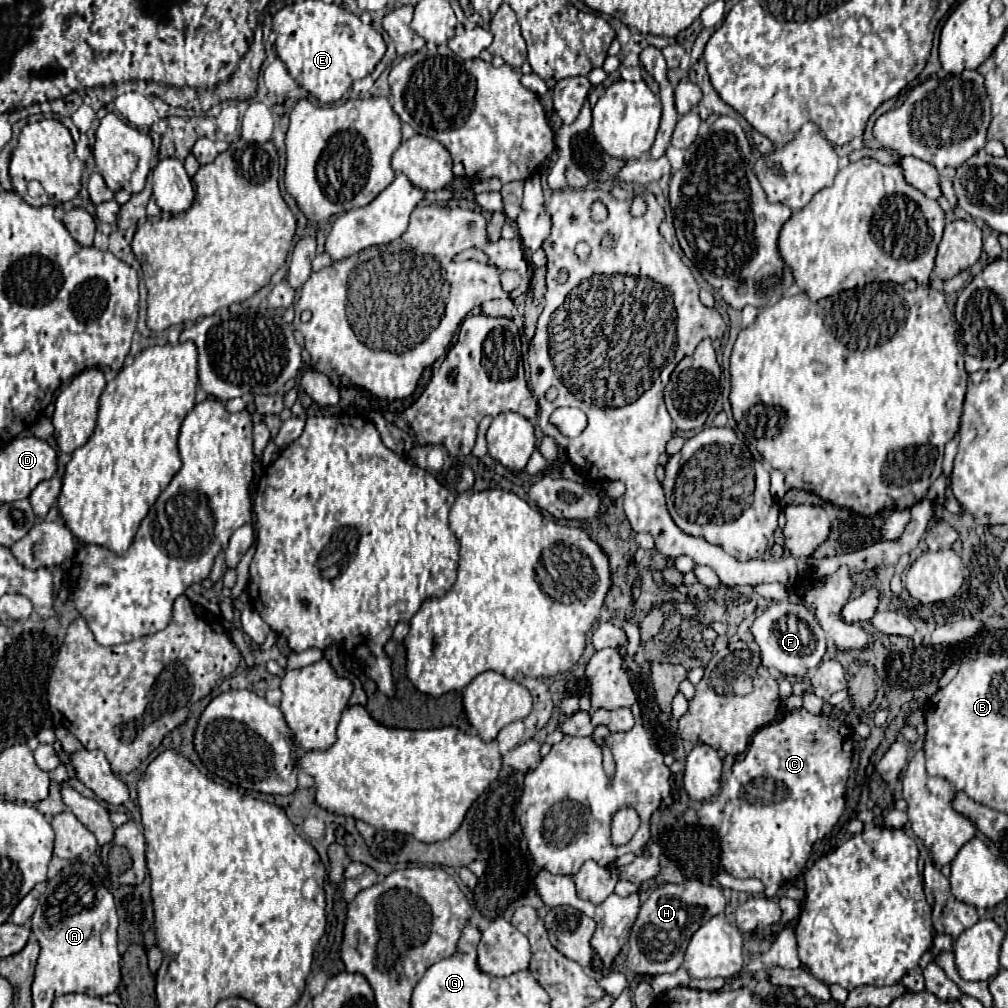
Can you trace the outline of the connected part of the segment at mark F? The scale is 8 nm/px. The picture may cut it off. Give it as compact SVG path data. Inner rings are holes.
M782 601L772 603L764 613L760 613L752 627L752 637L760 645L762 665L778 669L782 675L802 677L808 669L820 665L826 653L826 637L818 623L818 619L810 613L810 609L800 601Z

